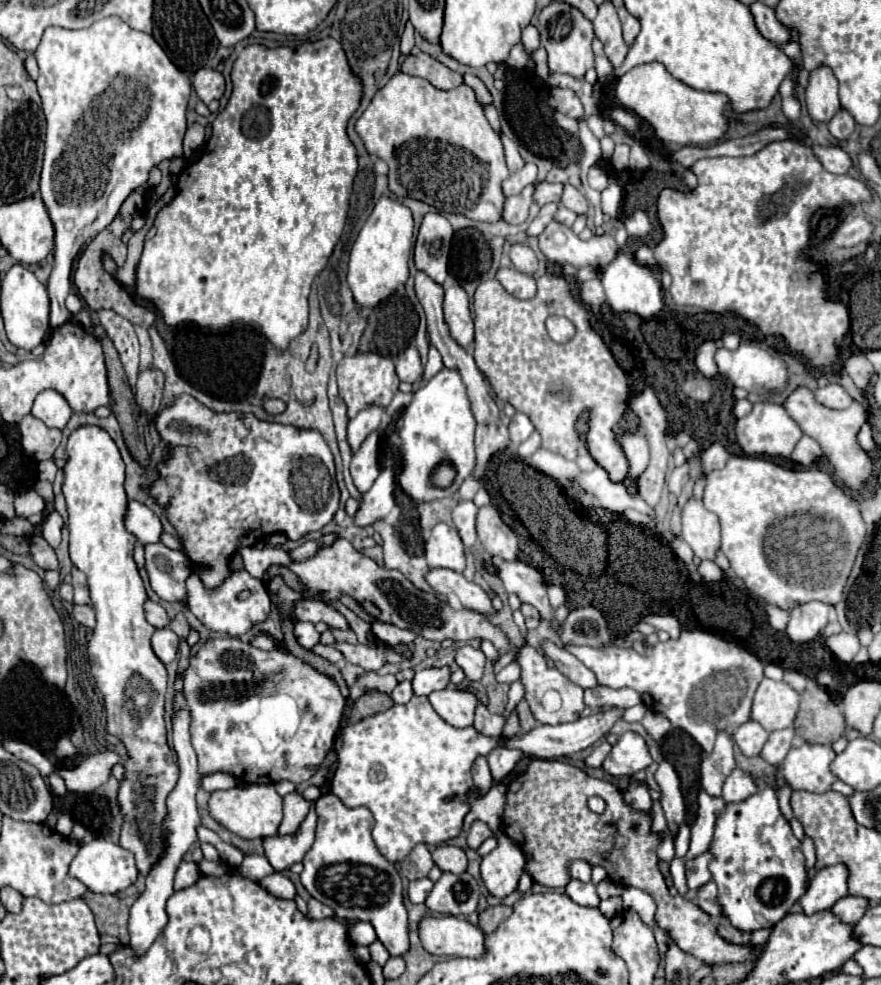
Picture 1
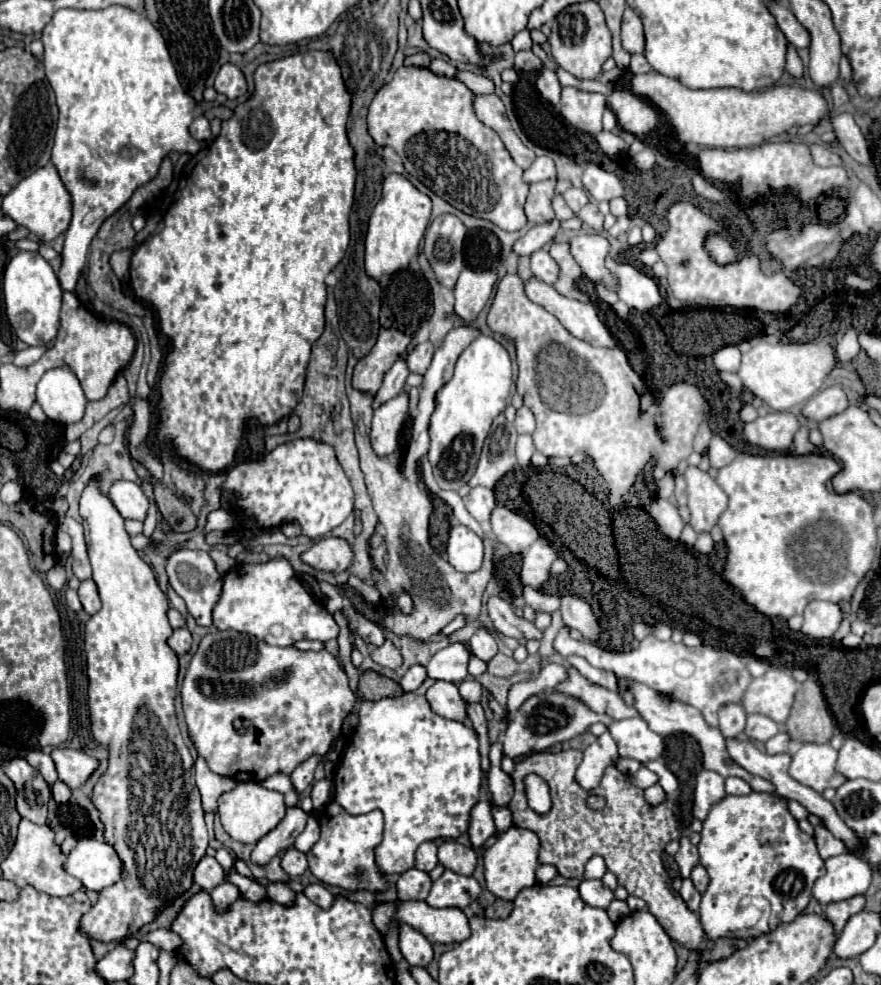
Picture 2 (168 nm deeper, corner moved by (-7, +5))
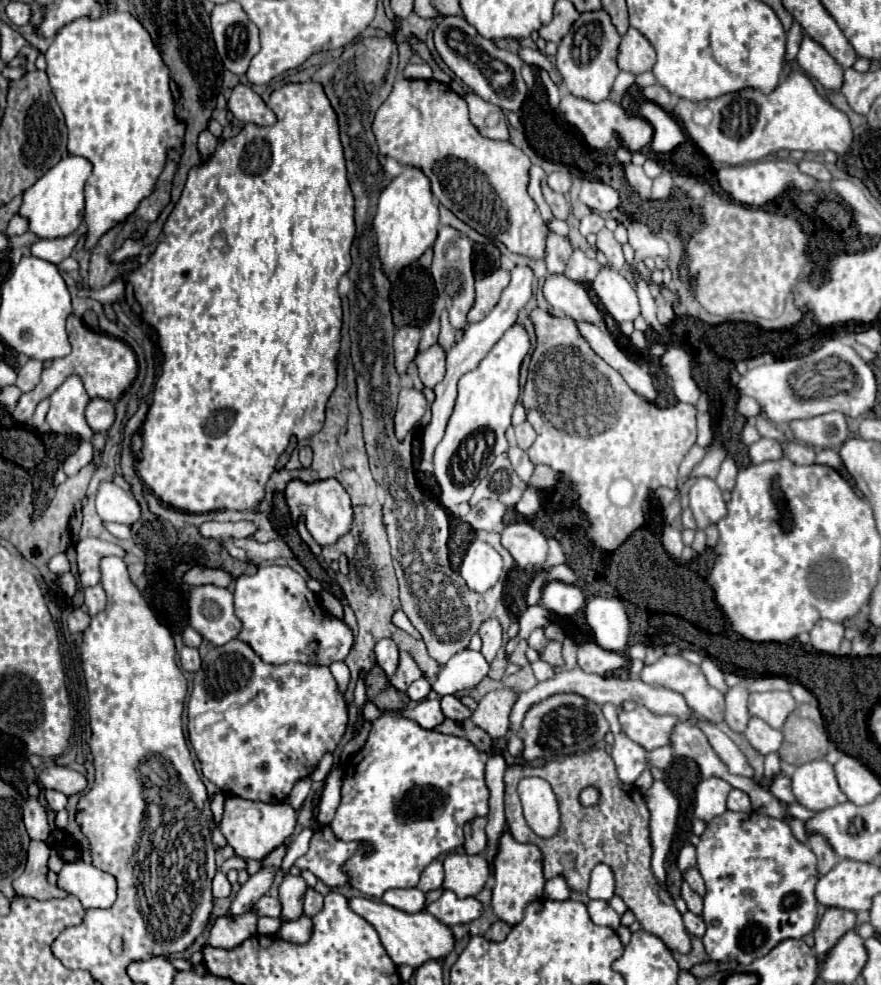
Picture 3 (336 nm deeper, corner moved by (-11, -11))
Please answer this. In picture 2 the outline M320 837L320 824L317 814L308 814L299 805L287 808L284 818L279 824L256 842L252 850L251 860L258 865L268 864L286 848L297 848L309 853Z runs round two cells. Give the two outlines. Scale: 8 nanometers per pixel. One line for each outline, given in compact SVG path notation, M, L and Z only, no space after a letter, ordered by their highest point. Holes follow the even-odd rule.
M299 805L288 807L279 824L256 842L250 856L252 862L258 865L268 864L283 849L292 848L295 840L305 830L310 815Z
M313 813L307 819L305 830L303 830L301 835L299 835L299 837L295 840L293 847L307 855L311 848L317 844L319 837L320 824L318 822L317 814Z

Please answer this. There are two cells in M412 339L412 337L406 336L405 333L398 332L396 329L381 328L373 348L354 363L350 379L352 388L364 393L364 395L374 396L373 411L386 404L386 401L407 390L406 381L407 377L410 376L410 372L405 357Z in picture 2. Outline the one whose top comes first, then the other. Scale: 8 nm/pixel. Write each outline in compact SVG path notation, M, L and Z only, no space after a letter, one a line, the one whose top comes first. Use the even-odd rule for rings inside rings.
M380 329L373 348L352 368L351 385L355 391L374 396L383 383L387 370L406 357L412 337L396 329Z
M403 358L395 362L393 367L385 373L379 391L377 391L377 394L374 394L372 403L373 411L377 410L383 404L386 404L386 401L406 391L406 381L409 376L410 372L406 359Z

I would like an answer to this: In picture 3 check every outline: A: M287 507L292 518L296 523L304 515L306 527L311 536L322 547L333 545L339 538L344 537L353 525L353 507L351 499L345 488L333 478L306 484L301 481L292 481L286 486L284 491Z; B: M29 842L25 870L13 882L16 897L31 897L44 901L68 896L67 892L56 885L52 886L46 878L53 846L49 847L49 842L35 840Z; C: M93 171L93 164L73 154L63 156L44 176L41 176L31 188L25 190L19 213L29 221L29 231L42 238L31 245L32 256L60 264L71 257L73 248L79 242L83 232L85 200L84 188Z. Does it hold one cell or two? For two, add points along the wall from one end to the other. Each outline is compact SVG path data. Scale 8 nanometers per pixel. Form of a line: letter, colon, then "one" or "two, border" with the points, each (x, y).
A: one
B: one
C: two, border (80, 232), (76, 231), (62, 237), (42, 239)

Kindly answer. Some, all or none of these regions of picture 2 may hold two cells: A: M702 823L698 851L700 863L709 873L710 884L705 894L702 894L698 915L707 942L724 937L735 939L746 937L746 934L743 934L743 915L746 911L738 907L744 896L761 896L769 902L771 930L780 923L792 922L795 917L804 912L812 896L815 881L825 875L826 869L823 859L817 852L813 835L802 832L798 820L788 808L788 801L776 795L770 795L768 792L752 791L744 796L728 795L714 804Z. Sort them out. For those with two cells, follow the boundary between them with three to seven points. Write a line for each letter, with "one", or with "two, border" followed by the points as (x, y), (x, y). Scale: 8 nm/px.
A: one

